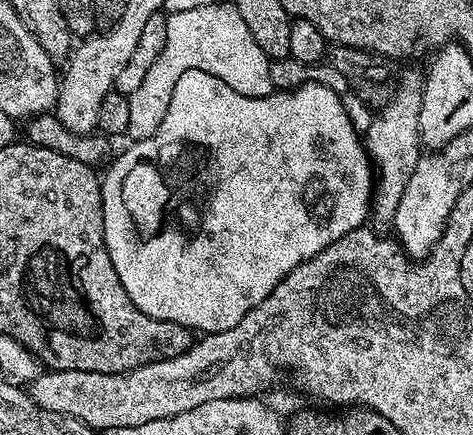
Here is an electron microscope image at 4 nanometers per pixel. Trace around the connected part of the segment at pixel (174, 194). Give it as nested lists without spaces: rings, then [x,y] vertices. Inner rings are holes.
[[[191,69],[179,77],[175,93],[171,93],[171,105],[167,105],[167,117],[163,117],[159,129],[155,129],[151,137],[128,145],[130,147],[118,159],[116,156],[108,164],[109,172],[101,179],[103,229],[111,263],[119,273],[123,289],[127,289],[127,297],[131,297],[133,304],[147,313],[147,317],[178,323],[197,333],[212,333],[231,329],[231,325],[239,325],[239,321],[243,321],[243,317],[247,317],[255,305],[262,303],[275,289],[275,285],[287,277],[287,273],[311,257],[323,253],[323,249],[339,241],[339,237],[366,226],[371,215],[375,168],[362,136],[353,127],[352,119],[342,103],[342,96],[323,84],[305,83],[293,90],[277,89],[264,99],[256,99],[235,93],[231,85],[203,69]]]

